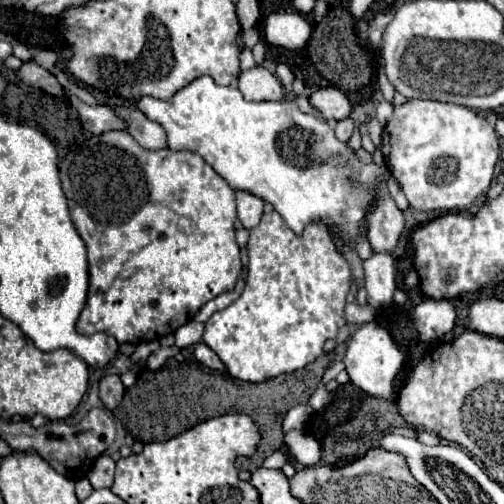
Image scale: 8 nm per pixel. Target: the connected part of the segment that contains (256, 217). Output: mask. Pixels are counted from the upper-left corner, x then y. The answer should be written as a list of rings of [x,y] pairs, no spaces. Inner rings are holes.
[[[236,191],[236,203],[238,203],[238,219],[246,229],[252,229],[258,225],[262,213],[264,213],[264,199],[248,193],[248,191]]]

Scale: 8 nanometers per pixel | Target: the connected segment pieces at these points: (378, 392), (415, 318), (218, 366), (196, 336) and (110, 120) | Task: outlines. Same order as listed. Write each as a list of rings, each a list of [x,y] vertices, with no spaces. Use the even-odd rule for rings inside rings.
[[[366,323],[362,325],[348,343],[344,365],[350,381],[366,391],[370,397],[376,397],[380,401],[392,401],[394,399],[394,373],[400,373],[400,369],[406,365],[406,351],[390,337],[390,333],[376,325]]]
[[[426,299],[410,313],[414,329],[424,343],[436,343],[444,339],[444,333],[452,333],[456,323],[456,307],[450,301]]]
[[[198,343],[198,345],[196,345],[194,357],[196,357],[202,365],[206,365],[206,367],[210,367],[210,369],[214,369],[214,371],[224,371],[224,363],[222,363],[222,361],[218,359],[218,355],[216,355],[210,347],[206,347],[204,343]]]
[[[188,321],[186,325],[182,325],[174,337],[176,337],[176,345],[178,347],[192,347],[202,339],[202,331],[204,331],[204,323],[196,323],[196,321]]]
[[[68,90],[66,91],[66,97],[68,101],[77,109],[80,113],[80,121],[82,121],[82,127],[86,131],[90,131],[92,135],[102,135],[106,131],[114,131],[114,129],[122,129],[124,123],[114,115],[114,111],[108,107],[108,105],[98,105],[98,107],[90,107],[80,101],[76,96],[72,95]]]

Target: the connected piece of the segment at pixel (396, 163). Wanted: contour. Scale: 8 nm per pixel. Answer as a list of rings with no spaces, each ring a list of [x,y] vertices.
[[[410,99],[394,107],[394,115],[382,133],[382,155],[414,209],[454,213],[468,209],[488,191],[500,141],[494,127],[468,107]]]

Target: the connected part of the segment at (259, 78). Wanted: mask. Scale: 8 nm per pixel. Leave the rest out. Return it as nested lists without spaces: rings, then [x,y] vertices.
[[[252,67],[238,77],[238,89],[246,101],[282,101],[282,83],[264,67]]]

